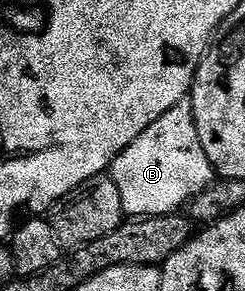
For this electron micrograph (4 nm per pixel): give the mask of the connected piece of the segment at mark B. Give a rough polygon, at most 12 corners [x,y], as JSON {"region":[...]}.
{"region":[[190,101],[115,157],[131,220],[182,211],[216,181]]}

